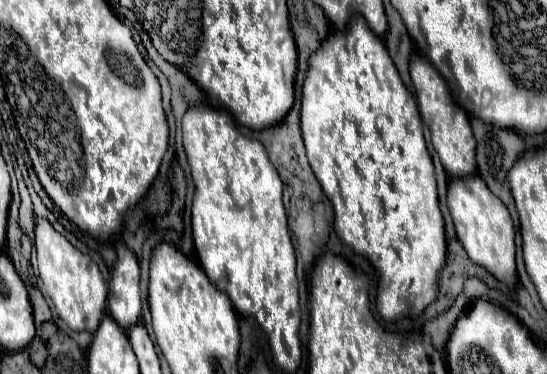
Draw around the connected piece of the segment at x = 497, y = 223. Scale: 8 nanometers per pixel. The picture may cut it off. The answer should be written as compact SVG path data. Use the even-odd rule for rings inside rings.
M478 174L466 178L454 178L448 184L448 208L456 226L458 240L462 242L470 260L508 286L516 284L516 246L514 246L514 224L508 208L488 190Z

